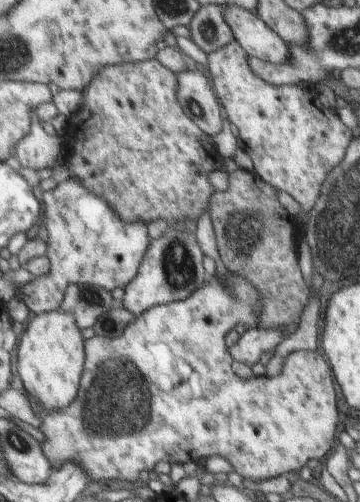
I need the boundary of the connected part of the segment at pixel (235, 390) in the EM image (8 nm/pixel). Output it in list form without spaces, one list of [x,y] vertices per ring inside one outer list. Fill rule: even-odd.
[[[228,272],[229,278],[228,278],[228,288],[230,290],[224,290],[218,282],[216,282],[214,276],[206,277],[206,282],[199,288],[196,289],[191,295],[188,295],[184,300],[181,301],[174,301],[168,304],[163,305],[154,305],[152,308],[149,308],[148,310],[145,310],[142,314],[139,314],[137,317],[135,317],[135,321],[133,323],[130,323],[125,326],[125,329],[123,330],[123,333],[120,336],[117,336],[116,338],[104,338],[104,336],[98,336],[93,335],[92,337],[86,339],[85,347],[86,347],[86,354],[85,354],[85,370],[83,373],[83,376],[80,378],[80,388],[77,390],[76,397],[73,398],[73,401],[64,408],[61,409],[52,409],[51,411],[47,411],[46,409],[43,409],[39,402],[36,399],[33,399],[28,393],[24,392],[24,390],[20,390],[19,392],[23,394],[26,398],[26,400],[29,401],[29,404],[31,406],[33,415],[38,418],[38,422],[40,422],[39,430],[44,435],[44,440],[39,442],[40,450],[42,451],[42,454],[45,455],[47,458],[47,461],[49,462],[49,466],[52,468],[50,472],[54,472],[54,470],[58,469],[63,463],[77,463],[79,467],[81,467],[81,470],[87,474],[87,477],[92,480],[112,480],[112,478],[118,478],[118,480],[124,480],[124,482],[133,482],[138,484],[138,474],[142,472],[142,470],[146,470],[147,472],[152,472],[154,470],[154,466],[158,466],[158,462],[168,462],[170,464],[178,463],[178,464],[185,464],[185,463],[196,463],[199,458],[204,458],[209,461],[212,461],[213,459],[216,459],[217,457],[222,456],[224,460],[226,460],[227,463],[227,469],[231,469],[237,472],[243,480],[253,480],[253,481],[259,481],[265,478],[270,478],[273,476],[278,475],[286,475],[287,472],[294,472],[294,470],[298,471],[302,466],[308,462],[308,460],[317,460],[322,461],[324,459],[324,456],[326,456],[329,449],[334,446],[334,443],[336,442],[336,436],[338,435],[338,431],[340,428],[338,428],[338,416],[336,416],[336,396],[334,396],[333,390],[332,390],[332,380],[330,379],[330,369],[329,366],[326,365],[326,362],[324,361],[324,358],[318,354],[318,352],[310,351],[310,350],[303,350],[300,348],[300,350],[294,350],[290,352],[289,354],[284,357],[281,372],[278,373],[275,376],[261,376],[261,377],[249,377],[248,379],[241,379],[240,377],[237,377],[232,373],[230,364],[232,362],[232,358],[230,354],[228,354],[227,346],[224,342],[224,335],[234,327],[234,324],[237,322],[240,322],[240,324],[243,324],[244,328],[255,328],[255,322],[256,322],[256,312],[260,311],[260,308],[258,306],[258,295],[255,291],[255,288],[249,284],[244,278],[240,277],[239,275],[232,275],[230,272]]]

